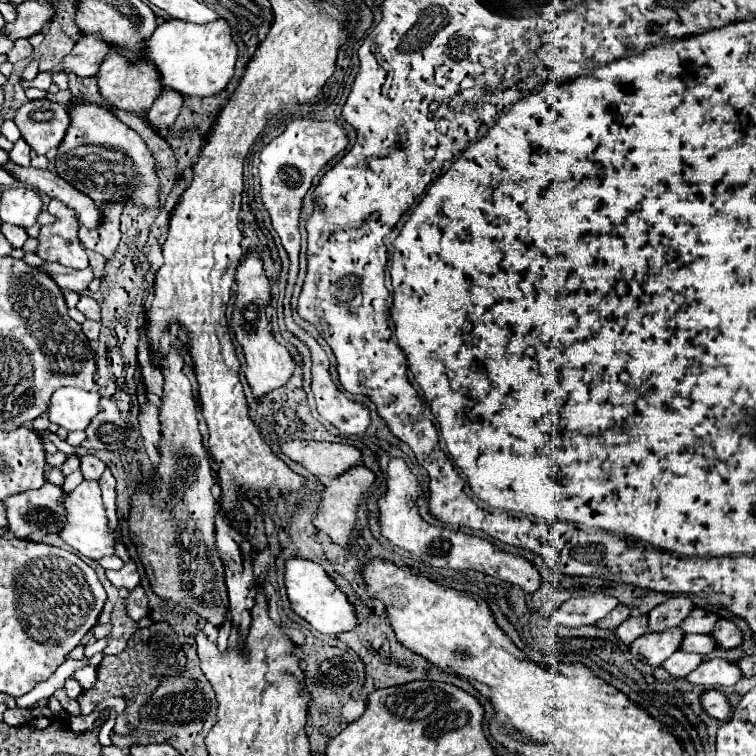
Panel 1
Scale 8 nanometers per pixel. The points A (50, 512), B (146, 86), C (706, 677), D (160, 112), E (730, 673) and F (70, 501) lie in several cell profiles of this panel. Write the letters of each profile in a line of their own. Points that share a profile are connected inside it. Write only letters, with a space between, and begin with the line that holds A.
A
B
C E
D
F

